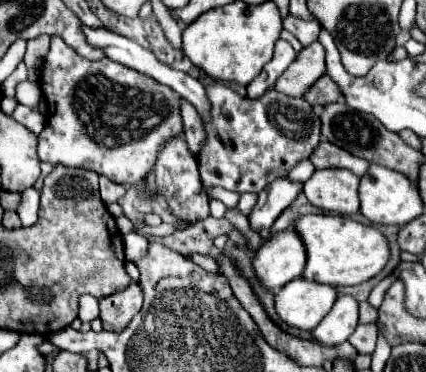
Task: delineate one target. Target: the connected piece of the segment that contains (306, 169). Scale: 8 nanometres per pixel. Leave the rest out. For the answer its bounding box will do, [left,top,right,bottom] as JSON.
[287,160,315,182]

